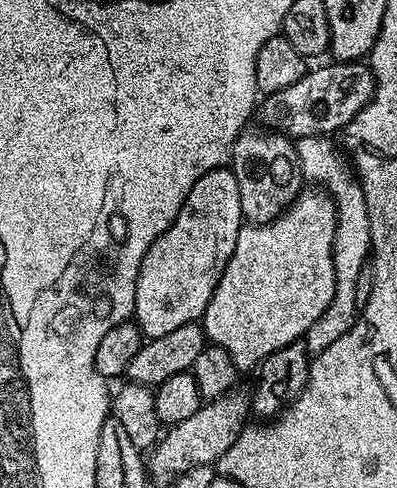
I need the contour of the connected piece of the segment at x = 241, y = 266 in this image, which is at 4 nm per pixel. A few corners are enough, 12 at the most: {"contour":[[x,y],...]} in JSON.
{"contour":[[310,187],[243,224],[200,324],[238,370],[303,340],[336,291]]}

